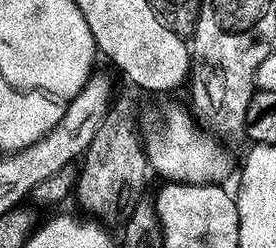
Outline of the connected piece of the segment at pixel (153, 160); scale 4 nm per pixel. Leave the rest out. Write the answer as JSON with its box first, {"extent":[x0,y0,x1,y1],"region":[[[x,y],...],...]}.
{"extent":[146,108,232,184],"region":[[[172,108],[160,120],[160,125],[146,136],[148,162],[153,173],[161,172],[168,182],[185,184],[223,183],[232,166],[227,152],[218,144],[217,139],[208,139],[209,133],[192,121],[188,112]]]}

